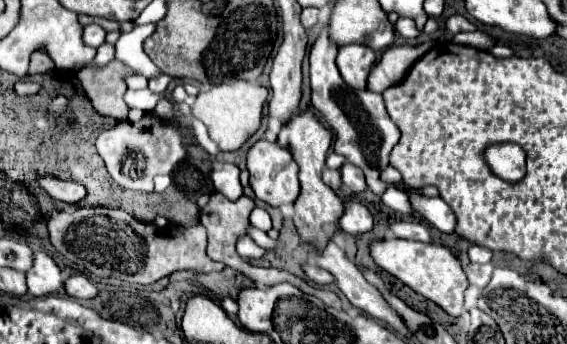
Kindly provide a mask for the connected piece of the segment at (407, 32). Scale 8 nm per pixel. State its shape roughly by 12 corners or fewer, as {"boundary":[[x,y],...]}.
{"boundary":[[404,17],[396,21],[396,31],[404,39],[420,35],[412,19]]}

